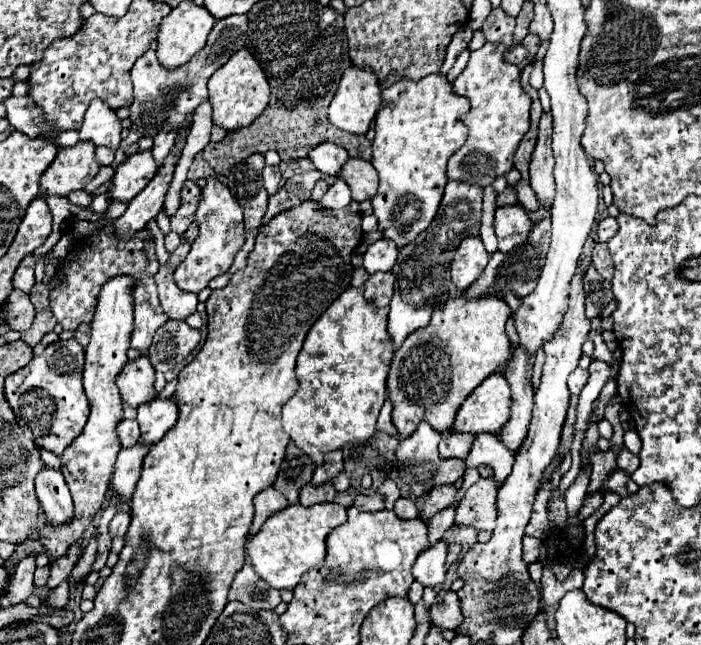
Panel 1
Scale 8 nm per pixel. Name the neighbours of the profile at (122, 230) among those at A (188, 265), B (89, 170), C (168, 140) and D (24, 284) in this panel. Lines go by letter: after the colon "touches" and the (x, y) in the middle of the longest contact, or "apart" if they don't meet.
A: apart
B: apart
C: touches (166, 155)
D: apart

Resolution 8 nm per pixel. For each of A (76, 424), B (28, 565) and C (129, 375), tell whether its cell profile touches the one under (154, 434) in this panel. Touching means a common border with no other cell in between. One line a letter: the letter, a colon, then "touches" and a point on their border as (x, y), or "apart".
A: apart
B: apart
C: touches (146, 402)

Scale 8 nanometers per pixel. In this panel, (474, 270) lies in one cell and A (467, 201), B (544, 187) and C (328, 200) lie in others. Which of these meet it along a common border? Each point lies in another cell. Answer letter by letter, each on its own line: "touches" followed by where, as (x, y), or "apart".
A: touches (454, 254)
B: apart
C: apart

